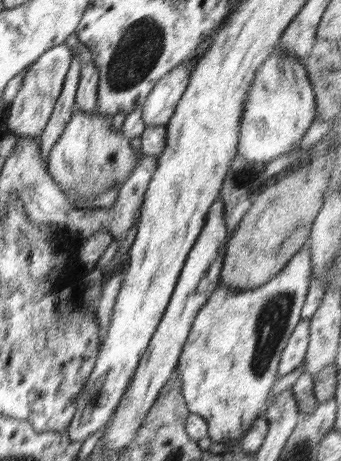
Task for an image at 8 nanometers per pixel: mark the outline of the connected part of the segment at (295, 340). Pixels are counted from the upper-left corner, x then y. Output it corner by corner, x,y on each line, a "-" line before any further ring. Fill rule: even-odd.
301,319
291,333
282,352
277,371
278,379
302,365
307,352
308,342
309,320

